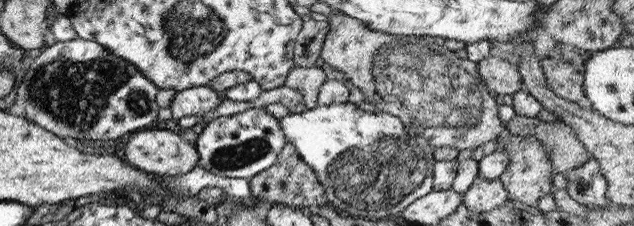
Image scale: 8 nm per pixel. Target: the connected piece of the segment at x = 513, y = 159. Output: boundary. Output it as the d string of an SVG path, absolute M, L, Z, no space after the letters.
M503 129L501 136L497 139L496 150L505 150L508 153L508 164L498 177L505 188L508 199L535 207L537 199L547 195L551 189L551 174L554 172L548 160L547 149L542 147L535 137L513 135Z

